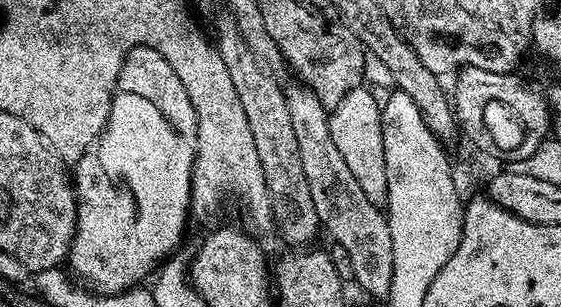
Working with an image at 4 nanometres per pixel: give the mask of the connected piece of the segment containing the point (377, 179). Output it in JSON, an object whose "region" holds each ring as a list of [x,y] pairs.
{"region":[[[366,87],[353,89],[329,114],[332,143],[344,155],[348,171],[356,175],[364,195],[376,206],[385,206],[388,195],[388,175],[384,165],[384,139],[382,138],[382,110],[378,107],[371,90]]]}

